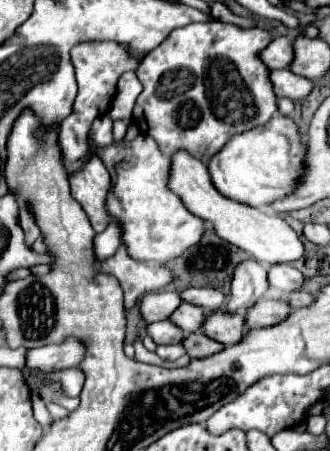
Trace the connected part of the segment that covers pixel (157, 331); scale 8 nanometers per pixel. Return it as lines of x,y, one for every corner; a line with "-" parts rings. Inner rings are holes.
162,320
162,322
154,322
148,324
146,328
148,336
156,342
156,344
180,344
184,334
178,326
174,326
170,320

